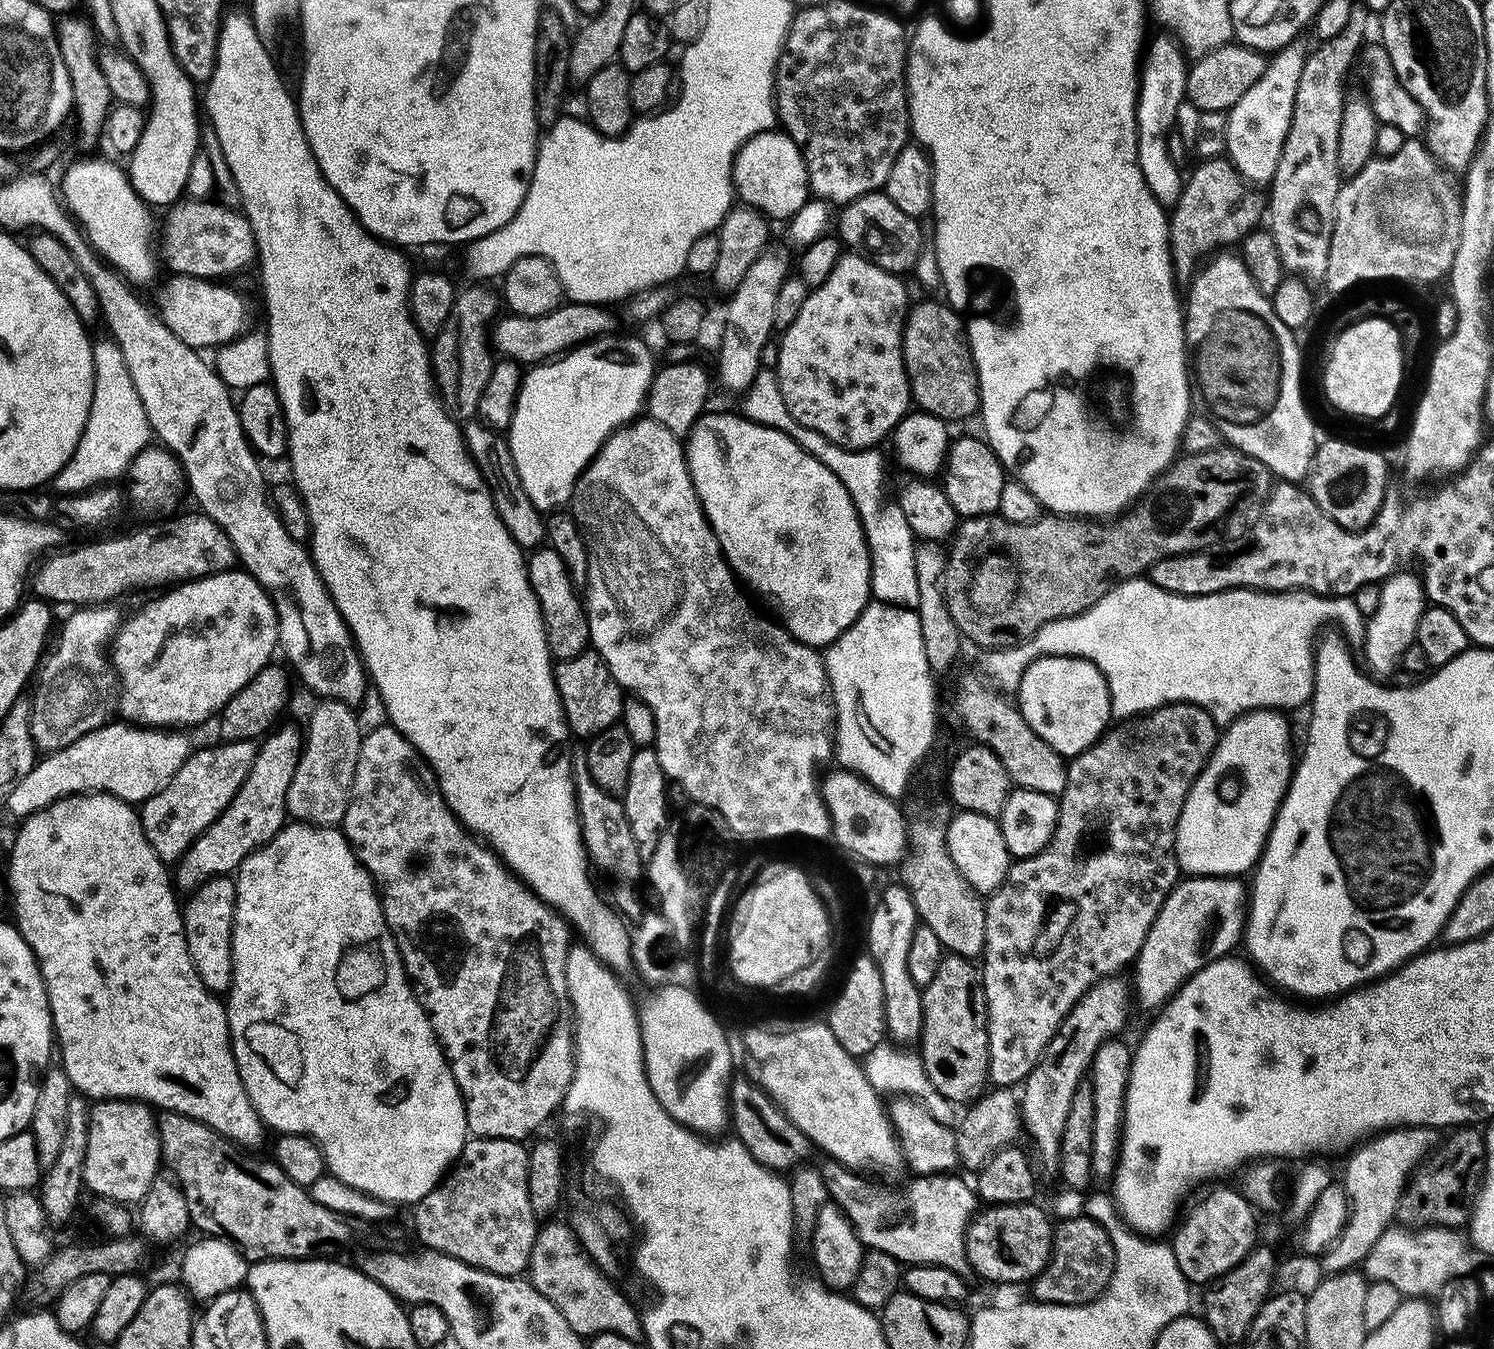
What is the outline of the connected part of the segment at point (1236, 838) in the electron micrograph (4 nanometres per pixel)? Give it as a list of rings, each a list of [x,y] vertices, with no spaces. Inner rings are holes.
[[[1256,708],[1238,717],[1225,732],[1223,729],[1212,757],[1204,763],[1188,792],[1176,823],[1176,856],[1252,856],[1259,861],[1276,811],[1288,793],[1293,771],[1292,732],[1282,713],[1272,708]]]

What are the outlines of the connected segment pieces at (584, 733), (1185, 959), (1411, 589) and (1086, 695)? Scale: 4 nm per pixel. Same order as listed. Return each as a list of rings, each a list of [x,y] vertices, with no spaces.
[[[589,650],[578,658],[559,661],[554,671],[564,717],[568,719],[568,731],[573,737],[581,736],[582,741],[588,742],[620,724],[626,692],[614,678],[610,666],[606,666],[596,651]]]
[[[1188,876],[1172,887],[1150,930],[1146,934],[1146,942],[1142,942],[1142,950],[1135,959],[1136,984],[1134,983],[1134,1000],[1144,1008],[1159,1009],[1179,993],[1180,987],[1191,978],[1199,968],[1206,966],[1211,960],[1229,955],[1235,944],[1241,943],[1244,925],[1250,903],[1250,888],[1243,879],[1234,876]]]
[[[1397,570],[1385,577],[1380,584],[1378,610],[1367,617],[1364,629],[1364,660],[1368,663],[1367,671],[1376,678],[1388,678],[1392,671],[1397,671],[1406,646],[1415,644],[1418,622],[1428,606],[1424,584],[1421,577],[1410,572]]]
[[[1042,656],[1035,660],[1022,674],[1019,696],[1018,707],[1030,730],[1065,758],[1092,747],[1109,727],[1108,720],[1113,719],[1106,678],[1098,666],[1079,656]]]

